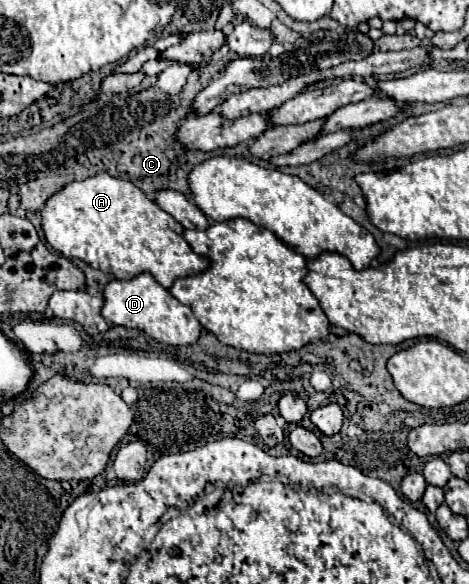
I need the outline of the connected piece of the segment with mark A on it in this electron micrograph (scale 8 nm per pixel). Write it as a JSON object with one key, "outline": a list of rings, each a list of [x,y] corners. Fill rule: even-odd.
{"outline":[[[106,172],[100,176],[86,178],[82,182],[72,182],[56,192],[42,210],[42,228],[48,244],[66,258],[78,258],[88,262],[118,280],[130,280],[142,272],[152,274],[164,288],[170,288],[178,278],[194,276],[210,266],[210,260],[196,254],[184,240],[184,226],[176,222],[168,212],[164,212],[156,202],[152,202],[138,186],[130,180],[112,178]]]}

